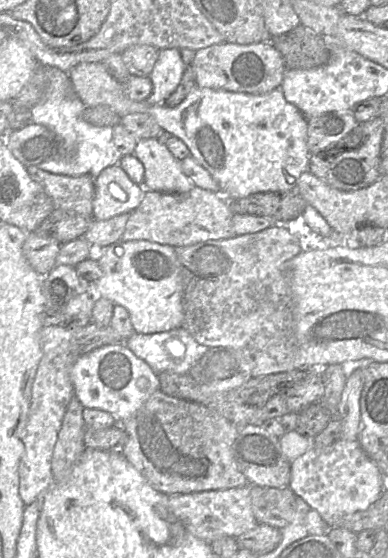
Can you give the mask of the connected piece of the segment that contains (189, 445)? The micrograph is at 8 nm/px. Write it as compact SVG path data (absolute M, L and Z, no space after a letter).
M157 390L121 426L127 434L122 454L155 490L165 495L248 484L234 458L234 443L240 428L209 407Z

